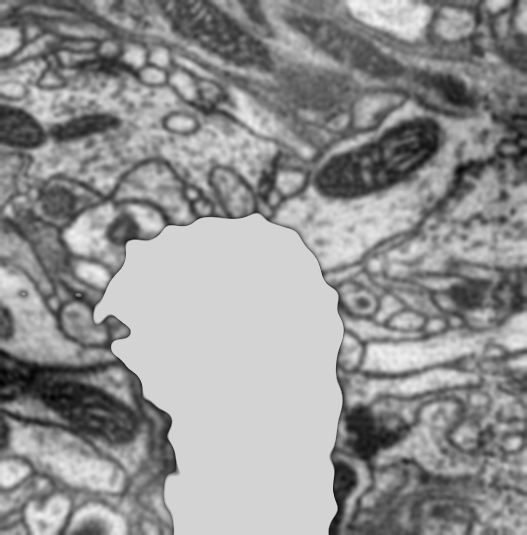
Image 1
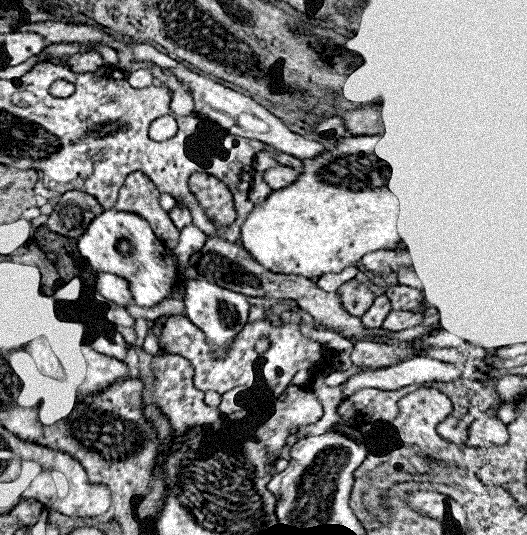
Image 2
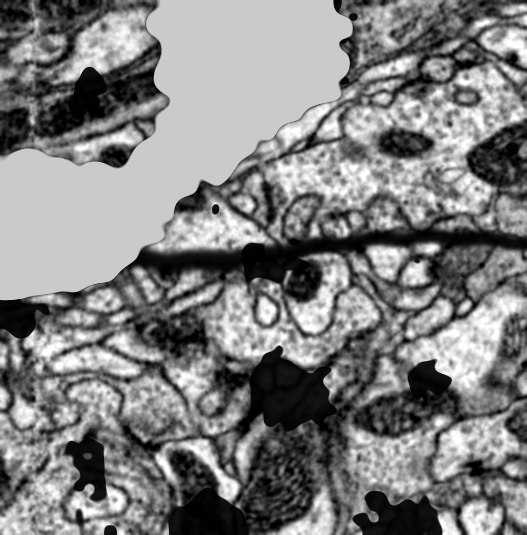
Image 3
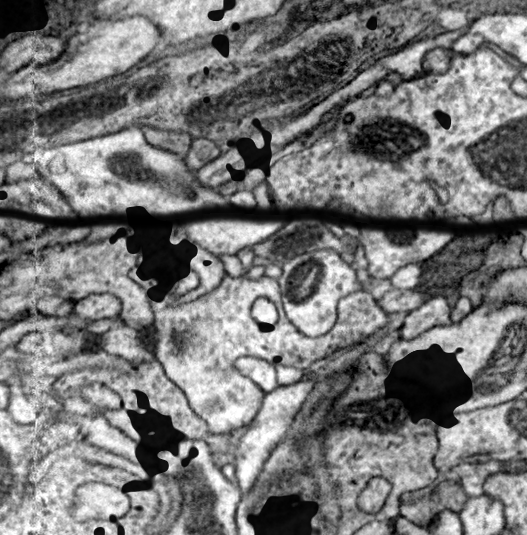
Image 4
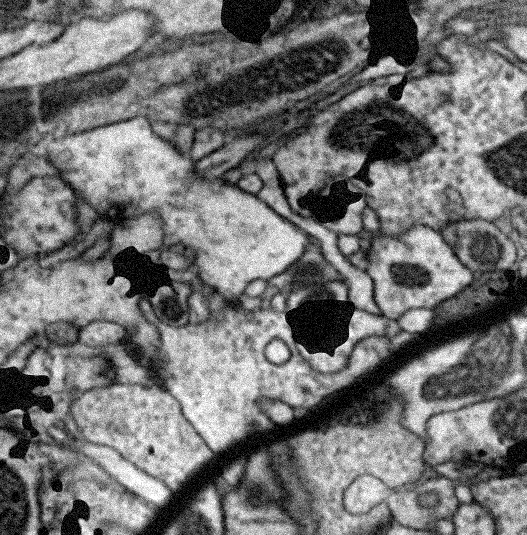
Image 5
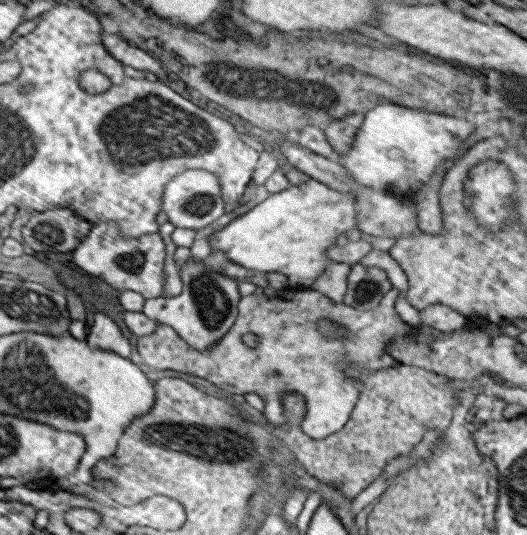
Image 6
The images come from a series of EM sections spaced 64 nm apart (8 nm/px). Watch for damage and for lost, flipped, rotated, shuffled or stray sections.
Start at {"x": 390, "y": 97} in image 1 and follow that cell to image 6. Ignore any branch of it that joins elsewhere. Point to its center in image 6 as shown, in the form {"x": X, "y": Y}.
{"x": 341, "y": 134}

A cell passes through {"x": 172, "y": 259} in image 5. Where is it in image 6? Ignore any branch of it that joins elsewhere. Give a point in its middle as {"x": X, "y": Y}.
{"x": 354, "y": 250}

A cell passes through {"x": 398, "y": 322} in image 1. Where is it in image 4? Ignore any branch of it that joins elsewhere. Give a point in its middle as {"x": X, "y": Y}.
{"x": 102, "y": 306}

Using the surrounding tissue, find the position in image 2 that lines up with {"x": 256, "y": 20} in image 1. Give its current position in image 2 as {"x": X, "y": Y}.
{"x": 234, "y": 16}

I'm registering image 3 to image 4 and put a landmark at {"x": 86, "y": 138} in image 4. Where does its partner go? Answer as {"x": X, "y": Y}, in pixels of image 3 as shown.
{"x": 86, "y": 138}

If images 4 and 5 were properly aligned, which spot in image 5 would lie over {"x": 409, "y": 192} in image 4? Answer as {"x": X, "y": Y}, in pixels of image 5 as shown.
{"x": 421, "y": 189}

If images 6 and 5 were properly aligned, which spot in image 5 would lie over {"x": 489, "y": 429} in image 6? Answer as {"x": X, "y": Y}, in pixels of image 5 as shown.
{"x": 45, "y": 442}

